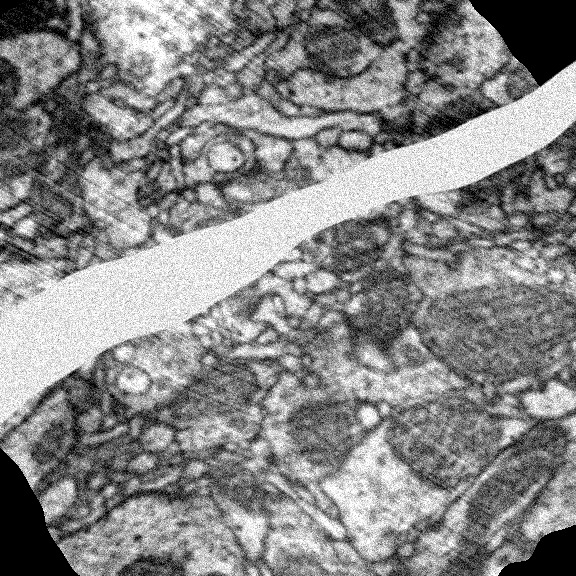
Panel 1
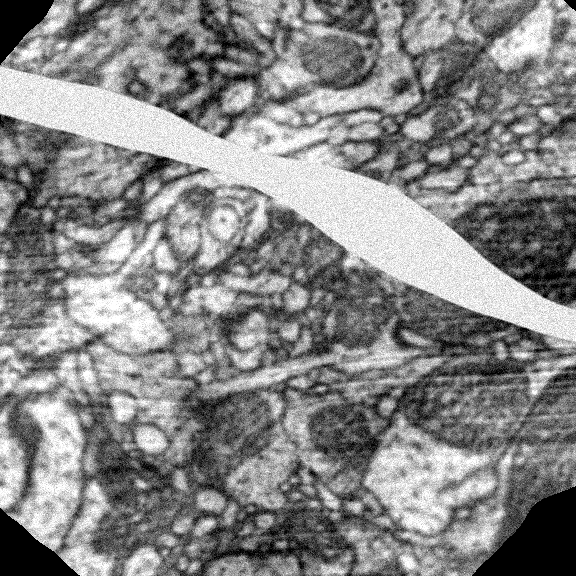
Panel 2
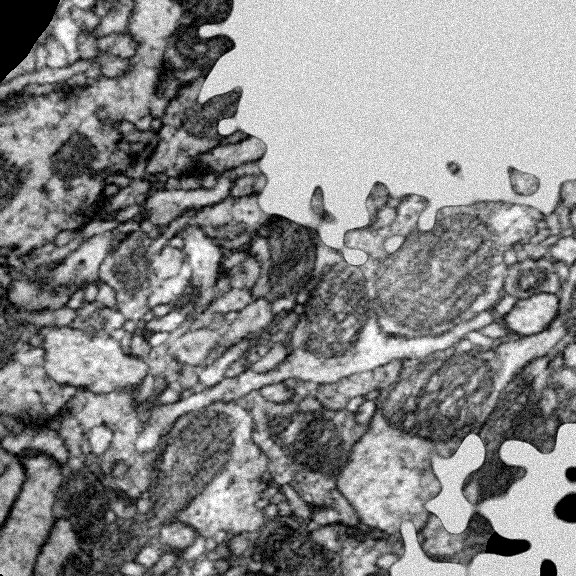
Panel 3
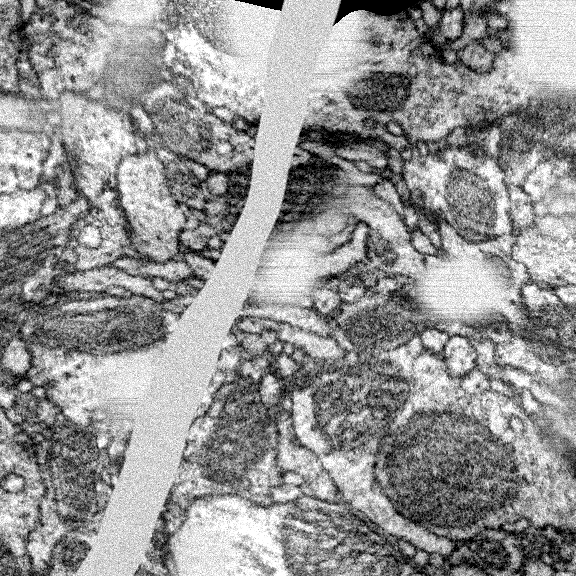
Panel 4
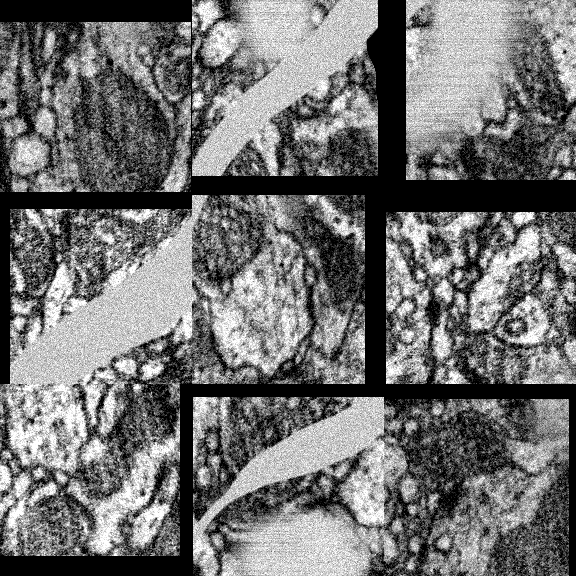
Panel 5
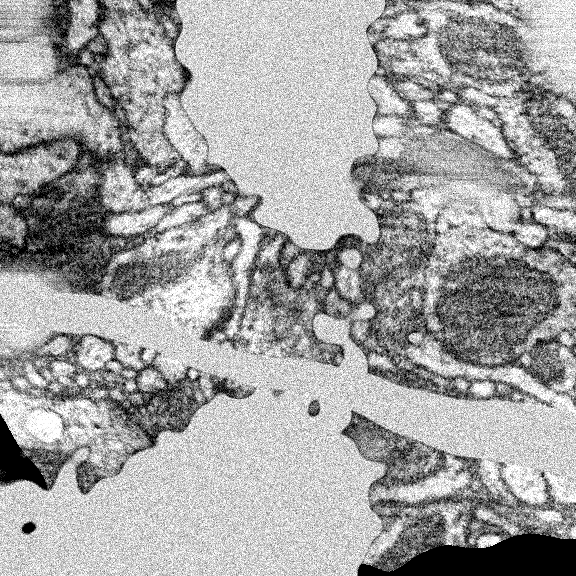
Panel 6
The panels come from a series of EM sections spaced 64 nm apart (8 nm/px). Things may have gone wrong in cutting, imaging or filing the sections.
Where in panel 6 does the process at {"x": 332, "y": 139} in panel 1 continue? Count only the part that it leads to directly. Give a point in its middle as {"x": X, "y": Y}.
{"x": 411, "y": 92}

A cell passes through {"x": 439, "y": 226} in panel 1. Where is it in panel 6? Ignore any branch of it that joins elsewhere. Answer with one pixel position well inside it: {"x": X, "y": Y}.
{"x": 501, "y": 212}

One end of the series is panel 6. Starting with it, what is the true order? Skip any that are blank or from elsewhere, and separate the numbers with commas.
6, 5, 4, 3, 2, 1

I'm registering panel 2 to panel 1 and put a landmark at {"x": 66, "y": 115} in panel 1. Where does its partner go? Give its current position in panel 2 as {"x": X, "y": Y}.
{"x": 29, "y": 242}

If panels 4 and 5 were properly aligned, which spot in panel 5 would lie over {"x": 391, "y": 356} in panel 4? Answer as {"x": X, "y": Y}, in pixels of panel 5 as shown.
{"x": 52, "y": 222}

